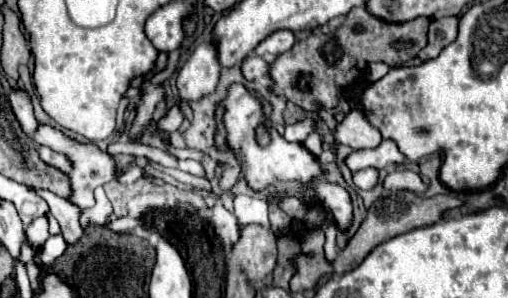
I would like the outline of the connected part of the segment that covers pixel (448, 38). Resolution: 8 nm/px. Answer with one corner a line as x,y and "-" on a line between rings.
457,17
435,19
429,27
429,45
419,51
419,59
421,61
435,59
443,51
443,47
453,43
457,39
457,25
459,25

